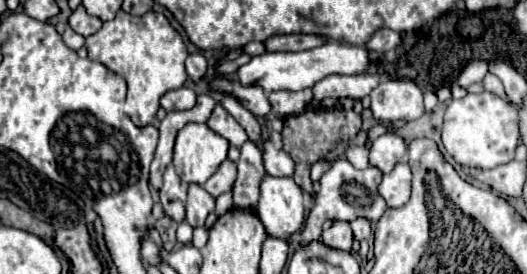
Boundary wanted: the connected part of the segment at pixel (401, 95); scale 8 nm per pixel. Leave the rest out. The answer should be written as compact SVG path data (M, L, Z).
M386 79L382 81L372 93L372 113L378 121L382 123L392 123L398 119L406 119L406 121L414 121L424 113L424 99L422 99L422 91L420 87L410 81L410 79Z

